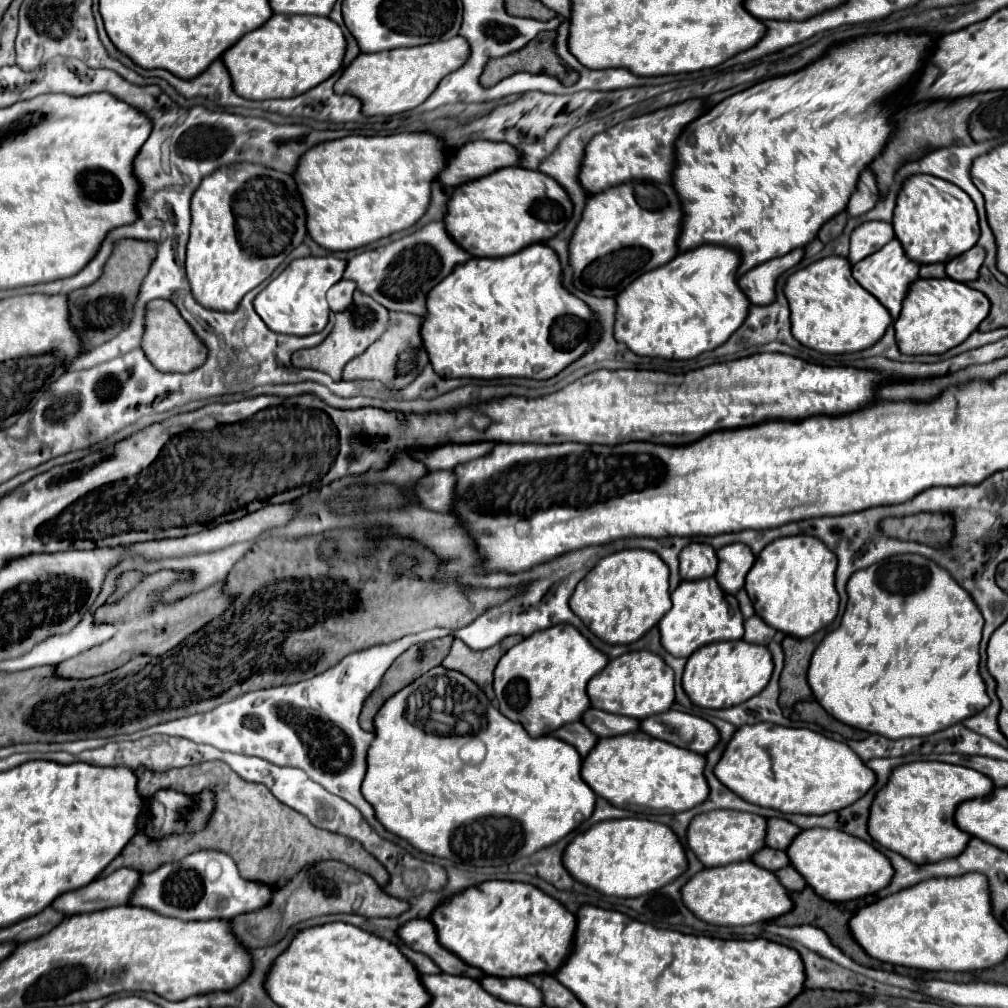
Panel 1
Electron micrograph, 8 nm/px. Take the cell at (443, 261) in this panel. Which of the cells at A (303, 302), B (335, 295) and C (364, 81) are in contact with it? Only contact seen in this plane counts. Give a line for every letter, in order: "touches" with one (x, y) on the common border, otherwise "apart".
A: touches (345, 269)
B: touches (353, 281)
C: apart

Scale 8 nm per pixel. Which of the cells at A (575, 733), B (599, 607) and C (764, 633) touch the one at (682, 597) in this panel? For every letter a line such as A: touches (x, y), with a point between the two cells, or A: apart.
A: apart
B: touches (669, 608)
C: touches (743, 628)

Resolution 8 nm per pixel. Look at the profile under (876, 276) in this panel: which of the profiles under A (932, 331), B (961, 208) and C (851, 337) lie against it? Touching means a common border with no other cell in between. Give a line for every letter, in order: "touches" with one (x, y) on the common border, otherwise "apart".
A: touches (903, 299)
B: touches (905, 252)
C: touches (870, 293)

